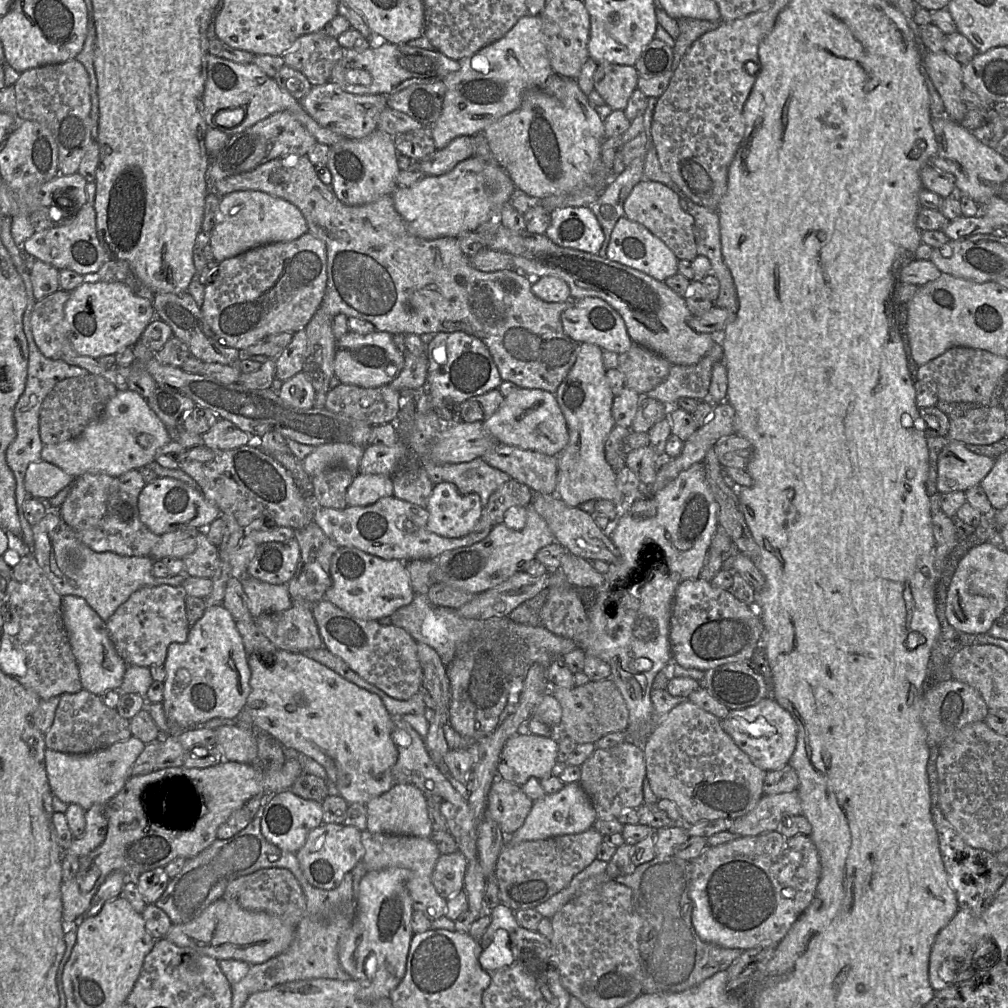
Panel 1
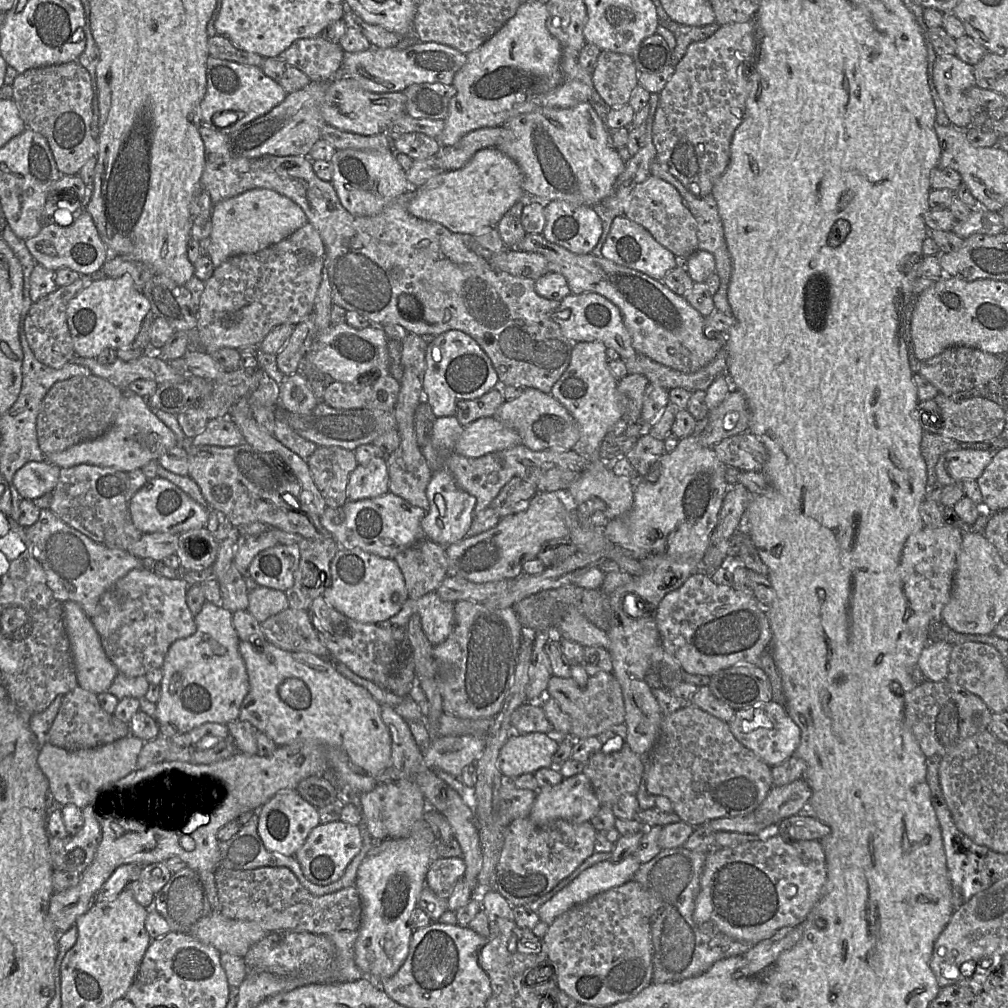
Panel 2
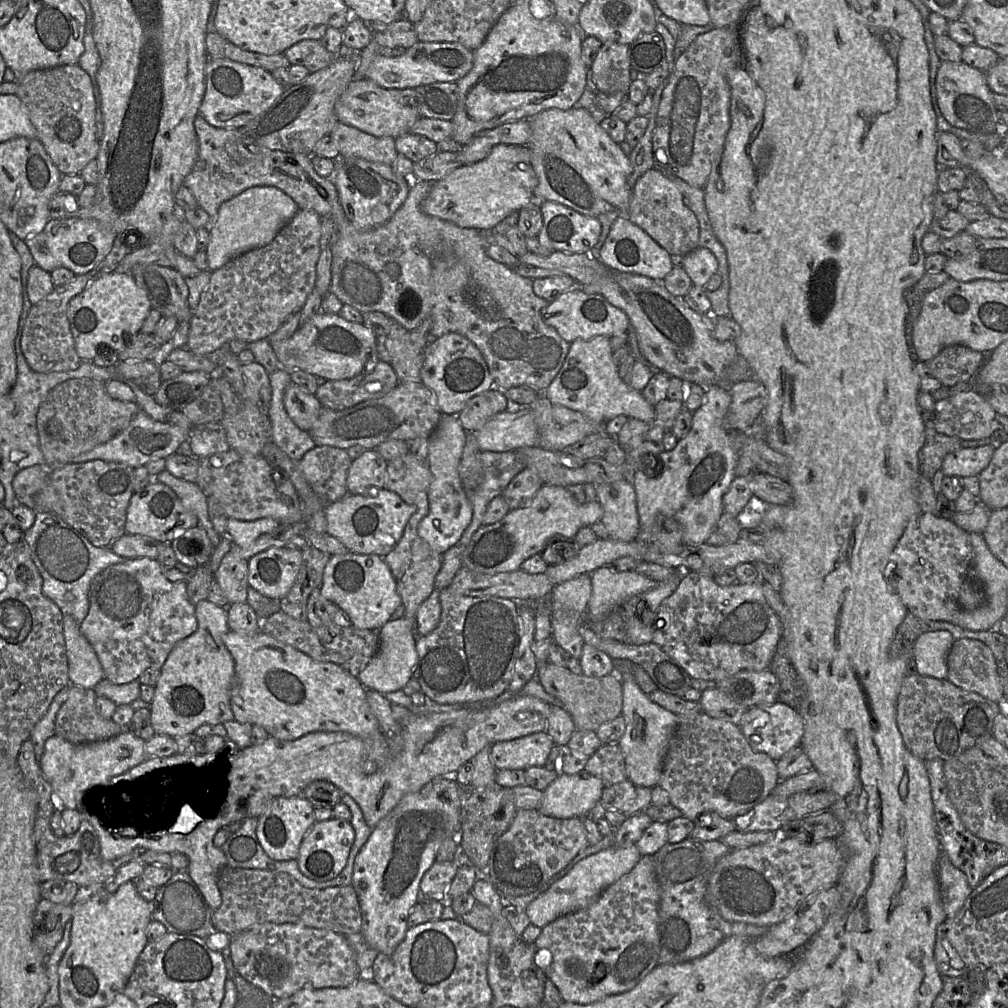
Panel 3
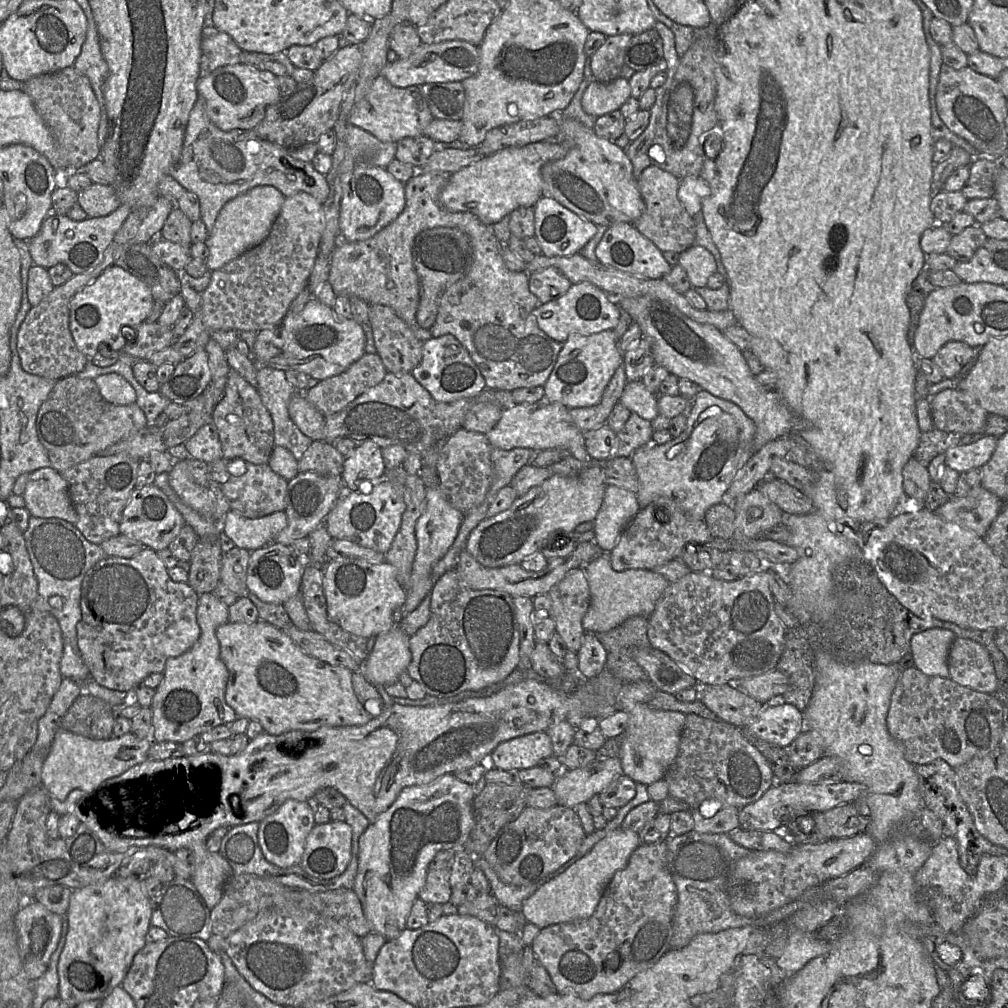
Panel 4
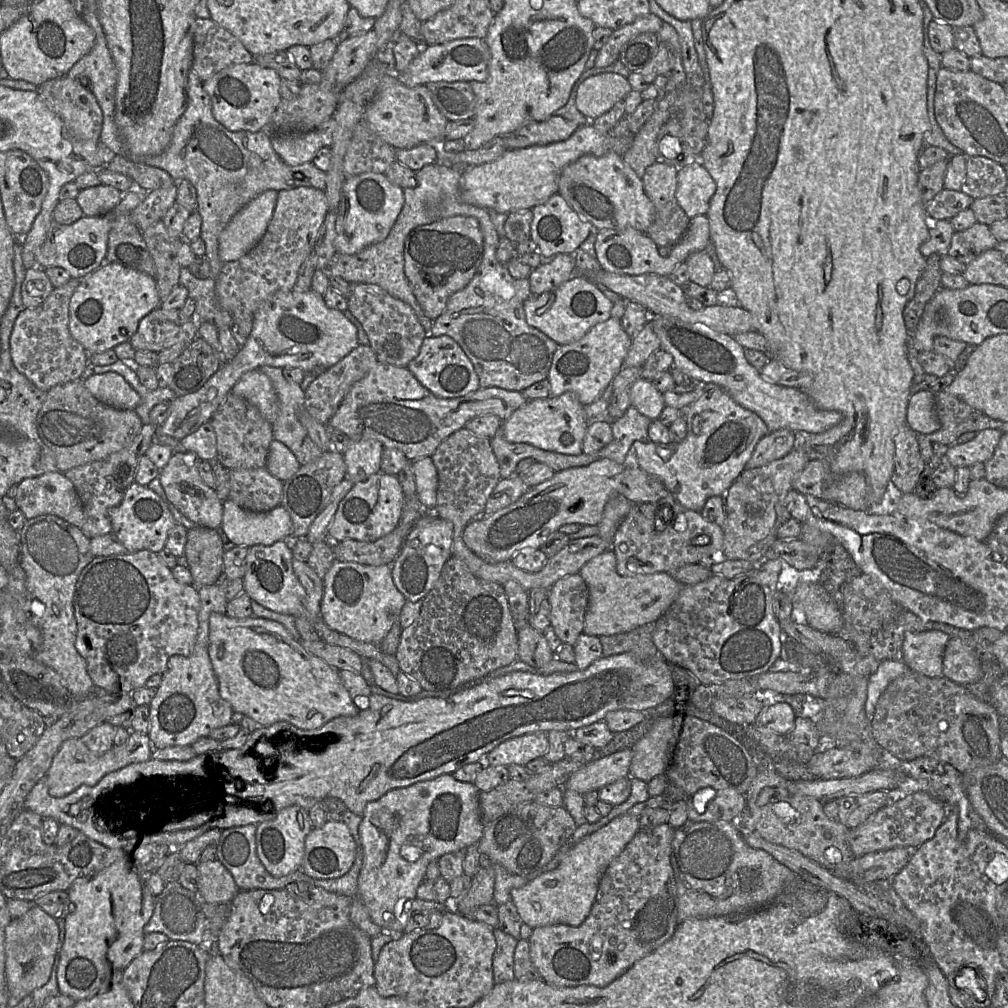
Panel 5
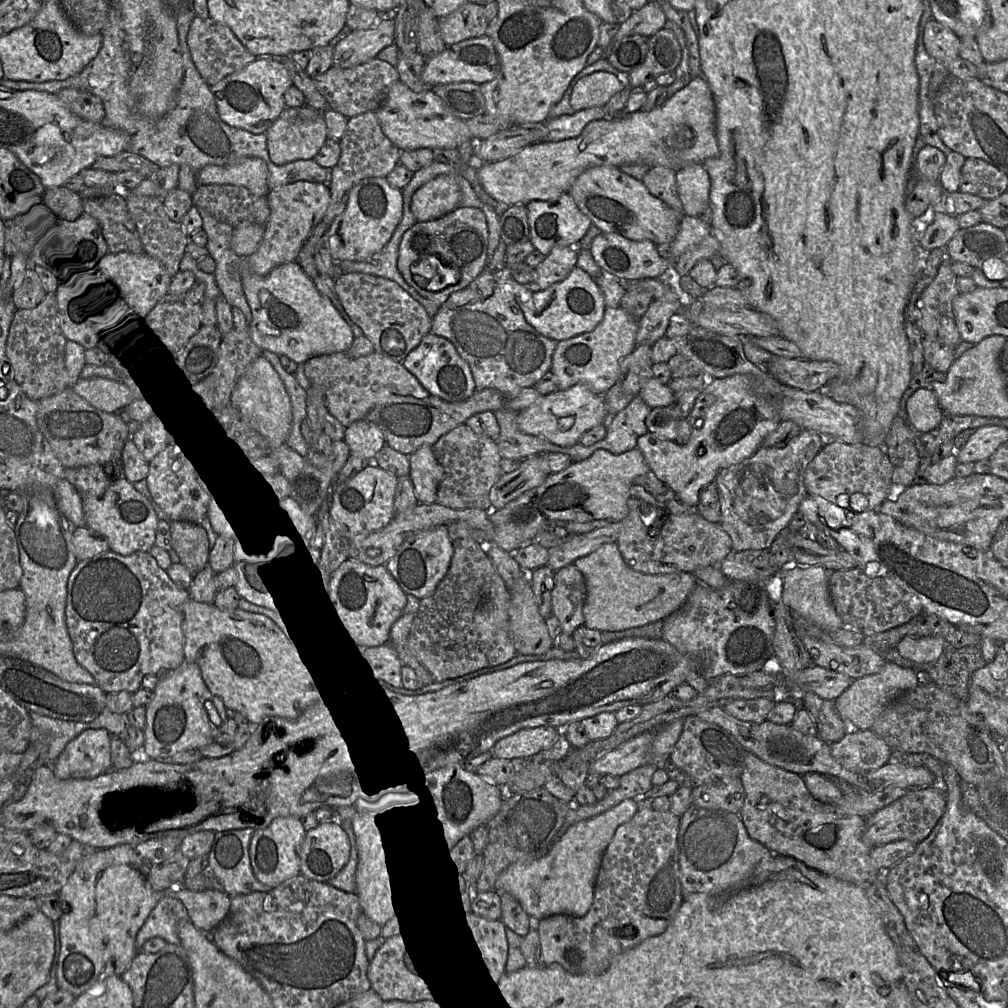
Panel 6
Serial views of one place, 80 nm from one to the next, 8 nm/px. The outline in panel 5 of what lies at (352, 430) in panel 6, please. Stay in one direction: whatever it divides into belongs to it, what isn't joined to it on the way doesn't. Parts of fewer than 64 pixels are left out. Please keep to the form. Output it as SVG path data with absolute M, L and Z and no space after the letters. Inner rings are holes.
M375 439L351 440L343 453L346 477L357 483L382 472L380 465L383 449L384 446Z

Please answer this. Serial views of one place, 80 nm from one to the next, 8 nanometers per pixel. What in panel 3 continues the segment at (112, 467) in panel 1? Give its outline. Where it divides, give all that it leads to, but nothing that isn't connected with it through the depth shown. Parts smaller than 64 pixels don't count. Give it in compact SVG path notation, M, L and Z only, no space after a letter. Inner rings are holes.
M139 408L136 415L124 430L108 442L79 454L72 459L72 463L102 460L106 462L124 463L132 468L138 468L145 466L150 461L166 458L170 454L175 453L181 443L189 439L190 430L177 425L170 425L165 422L153 420L144 410Z

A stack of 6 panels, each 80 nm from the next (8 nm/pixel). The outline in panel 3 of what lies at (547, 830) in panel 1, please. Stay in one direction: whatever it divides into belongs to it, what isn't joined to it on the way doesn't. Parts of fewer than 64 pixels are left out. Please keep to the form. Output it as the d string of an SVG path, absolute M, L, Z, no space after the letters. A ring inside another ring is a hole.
M582 770L575 774L559 772L557 778L543 790L539 810L561 819L583 818L600 801L602 780Z

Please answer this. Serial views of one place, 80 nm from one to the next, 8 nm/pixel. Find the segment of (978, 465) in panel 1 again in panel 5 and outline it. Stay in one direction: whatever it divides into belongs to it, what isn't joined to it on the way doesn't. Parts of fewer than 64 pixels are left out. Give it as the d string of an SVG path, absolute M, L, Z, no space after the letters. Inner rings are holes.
M984 429L965 444L953 444L946 452L946 457L955 467L971 467L976 463L985 463L994 454L1003 433L997 429Z

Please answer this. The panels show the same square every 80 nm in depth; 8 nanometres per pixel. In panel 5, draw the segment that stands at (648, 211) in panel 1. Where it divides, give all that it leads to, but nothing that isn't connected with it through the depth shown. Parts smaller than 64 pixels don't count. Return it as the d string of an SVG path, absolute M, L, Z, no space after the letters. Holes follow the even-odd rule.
M656 162L642 177L645 193L655 207L654 221L646 235L658 247L673 247L685 235L690 223L676 197L678 170L673 165Z

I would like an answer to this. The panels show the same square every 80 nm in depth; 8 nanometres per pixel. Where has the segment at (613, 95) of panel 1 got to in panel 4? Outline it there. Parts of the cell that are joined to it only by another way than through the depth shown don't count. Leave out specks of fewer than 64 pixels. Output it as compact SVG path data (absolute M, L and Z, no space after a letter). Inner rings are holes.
M631 34L607 37L603 45L592 56L591 72L596 81L609 83L621 77L625 53L632 37Z

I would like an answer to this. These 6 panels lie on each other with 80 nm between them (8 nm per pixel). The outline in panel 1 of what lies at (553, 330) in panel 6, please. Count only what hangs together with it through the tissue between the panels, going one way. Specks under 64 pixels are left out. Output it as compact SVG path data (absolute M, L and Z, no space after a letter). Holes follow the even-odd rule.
M598 297L575 300L574 305L561 315L564 332L576 342L598 345L603 350L624 354L634 342L630 338L625 321L620 313L608 302Z

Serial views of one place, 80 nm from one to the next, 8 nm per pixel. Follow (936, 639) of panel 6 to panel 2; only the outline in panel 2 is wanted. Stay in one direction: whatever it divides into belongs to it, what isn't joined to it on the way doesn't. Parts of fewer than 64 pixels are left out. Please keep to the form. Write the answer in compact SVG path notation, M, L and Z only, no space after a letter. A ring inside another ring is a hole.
M931 641L922 650L917 669L927 680L939 682L948 676L953 645L946 641Z

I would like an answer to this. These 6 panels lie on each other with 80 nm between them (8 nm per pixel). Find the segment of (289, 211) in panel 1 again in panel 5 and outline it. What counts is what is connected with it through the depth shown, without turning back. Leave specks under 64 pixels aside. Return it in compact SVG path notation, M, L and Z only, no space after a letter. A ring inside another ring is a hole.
M267 190L240 209L220 233L218 254L223 263L249 253L263 238L273 217L278 192Z

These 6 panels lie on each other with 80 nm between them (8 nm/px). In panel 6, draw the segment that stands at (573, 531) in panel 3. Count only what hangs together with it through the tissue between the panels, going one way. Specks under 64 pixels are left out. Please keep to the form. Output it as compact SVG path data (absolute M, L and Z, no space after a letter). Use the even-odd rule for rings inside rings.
M638 448L614 455L599 449L585 460L573 462L566 469L550 474L544 482L504 508L488 514L494 525L492 542L508 553L535 542L538 533L556 525L554 521L585 523L607 520L610 523L622 521L629 512L630 488L633 480L649 471L649 467Z

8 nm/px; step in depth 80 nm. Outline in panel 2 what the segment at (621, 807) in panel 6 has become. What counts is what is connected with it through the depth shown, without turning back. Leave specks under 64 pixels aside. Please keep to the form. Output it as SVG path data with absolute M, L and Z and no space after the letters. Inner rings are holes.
M630 855L618 863L606 860L590 866L538 908L540 921L551 925L570 908L631 880L640 865L637 858Z

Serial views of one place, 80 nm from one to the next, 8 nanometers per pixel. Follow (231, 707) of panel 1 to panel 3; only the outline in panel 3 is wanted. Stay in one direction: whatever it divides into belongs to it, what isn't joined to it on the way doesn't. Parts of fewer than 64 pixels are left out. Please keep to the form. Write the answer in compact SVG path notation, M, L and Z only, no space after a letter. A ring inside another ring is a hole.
M206 599L195 606L198 628L190 636L178 641L161 668L161 674L150 703L151 723L155 734L172 738L194 733L202 725L223 724L234 720L230 705L231 688L235 677L235 664L222 636L229 631L227 607L219 607Z

